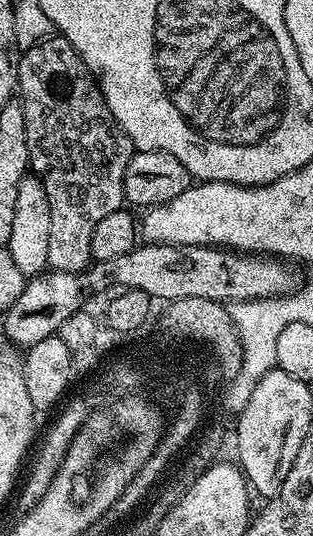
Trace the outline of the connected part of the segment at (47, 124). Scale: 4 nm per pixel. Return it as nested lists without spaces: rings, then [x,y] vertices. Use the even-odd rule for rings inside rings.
[[[54,33],[49,38],[39,41],[35,45],[31,45],[31,49],[22,51],[21,60],[19,61],[17,89],[21,104],[23,105],[23,117],[27,121],[29,165],[32,174],[41,180],[43,189],[47,193],[47,205],[51,209],[51,234],[49,234],[47,244],[47,261],[49,262],[49,267],[54,271],[82,272],[90,266],[93,259],[93,254],[91,253],[91,237],[95,233],[95,225],[99,225],[99,221],[103,221],[103,217],[107,217],[107,213],[115,213],[122,210],[125,203],[125,174],[127,173],[127,165],[131,161],[133,154],[135,154],[134,145],[127,137],[125,130],[115,121],[115,117],[111,113],[111,109],[99,89],[97,78],[89,72],[87,65],[83,61],[83,57],[79,57],[75,45],[71,45],[71,41],[67,41],[64,35],[60,33]]]

